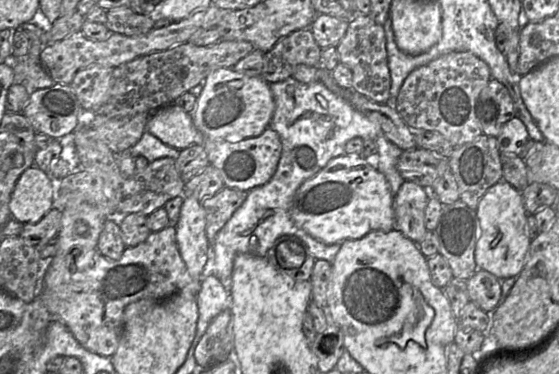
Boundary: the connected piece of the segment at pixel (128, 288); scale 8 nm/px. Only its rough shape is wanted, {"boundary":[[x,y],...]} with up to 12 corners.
{"boundary":[[176,228],[119,260],[48,260],[42,298],[85,349],[111,358],[124,310],[197,295]]}

